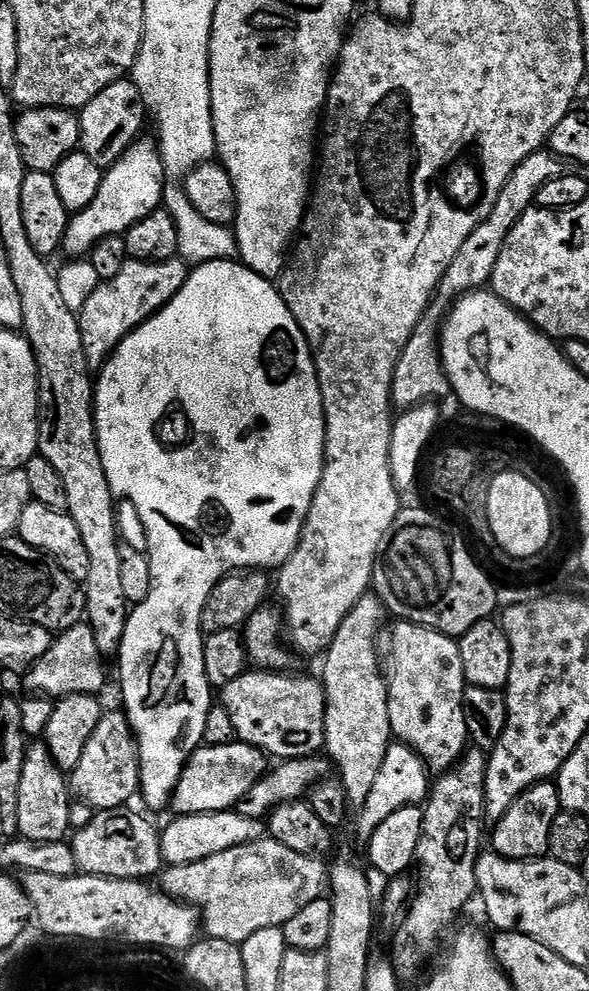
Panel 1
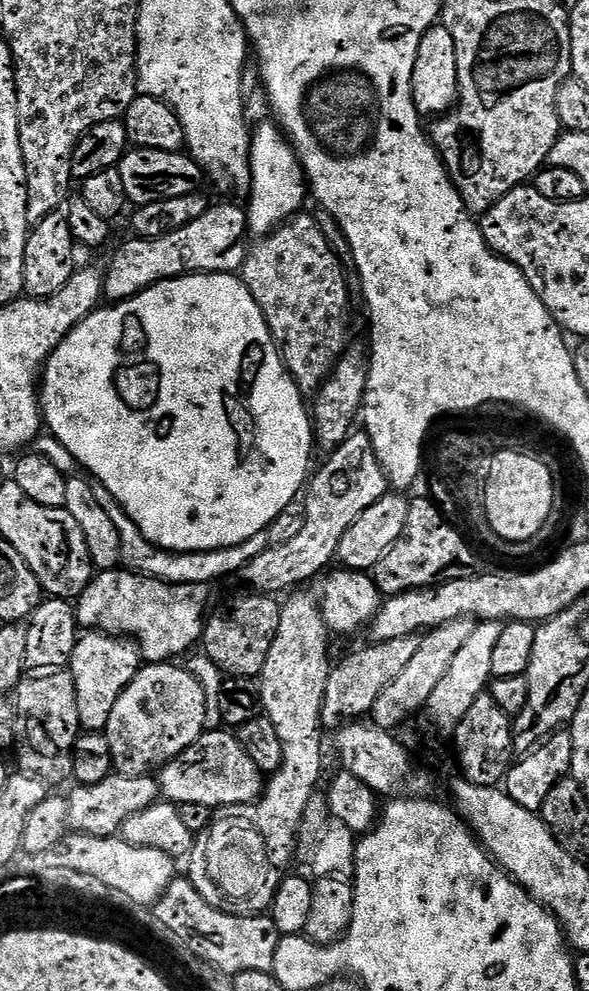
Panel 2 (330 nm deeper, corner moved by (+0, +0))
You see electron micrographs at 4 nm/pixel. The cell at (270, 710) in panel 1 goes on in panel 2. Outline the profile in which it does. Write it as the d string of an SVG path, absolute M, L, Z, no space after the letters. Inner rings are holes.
M419 635L407 636L406 638L390 638L390 642L372 642L369 648L360 648L357 652L352 652L344 661L337 663L332 669L326 694L324 695L324 705L320 711L320 718L325 729L336 730L345 722L354 722L359 718L369 715L378 702L378 694L406 670L406 665L414 658L420 646L421 637Z

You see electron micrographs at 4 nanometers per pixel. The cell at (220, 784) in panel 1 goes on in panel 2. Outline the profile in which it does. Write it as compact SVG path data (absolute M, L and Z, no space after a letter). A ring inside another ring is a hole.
M111 774L97 784L74 787L67 797L69 825L86 836L115 837L131 816L157 803L157 781L144 775L148 774Z

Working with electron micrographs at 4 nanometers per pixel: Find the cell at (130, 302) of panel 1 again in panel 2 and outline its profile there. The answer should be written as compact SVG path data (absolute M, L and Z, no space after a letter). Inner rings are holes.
M220 204L217 208L216 205L209 206L202 218L190 222L190 226L182 230L174 230L174 234L153 240L131 238L113 254L108 268L103 269L103 299L108 302L129 300L142 290L164 280L175 280L177 276L206 272L239 273L246 255L244 236L248 235L247 211L236 204Z

